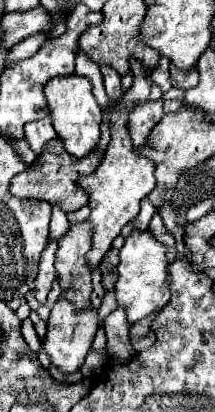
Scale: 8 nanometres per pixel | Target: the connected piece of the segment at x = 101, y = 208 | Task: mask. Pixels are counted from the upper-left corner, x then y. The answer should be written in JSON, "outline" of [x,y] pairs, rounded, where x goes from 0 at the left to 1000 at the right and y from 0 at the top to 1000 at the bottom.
{"outline":[[[633,141],[605,146],[605,165],[623,180],[623,199],[614,209],[577,223],[567,243],[540,252],[530,277],[521,277],[521,296],[512,296],[512,316],[521,316],[521,340],[484,369],[484,388],[465,393],[465,403],[447,408],[437,422],[372,432],[372,451],[409,461],[419,471],[419,490],[409,500],[428,505],[409,539],[428,539],[437,549],[437,573],[428,573],[428,607],[409,612],[409,641],[419,646],[456,646],[474,621],[512,607],[521,583],[558,568],[567,549],[595,544],[605,534],[623,534],[651,515],[651,490],[670,476],[688,476],[716,451],[726,451],[726,432],[716,432],[716,413],[726,398],[707,388],[688,388],[679,379],[651,379],[623,354],[614,354],[614,335],[595,320],[595,282],[614,277],[633,248],[688,248],[698,243],[698,218],[707,218],[707,194],[698,180],[707,170],[679,170]]]}

